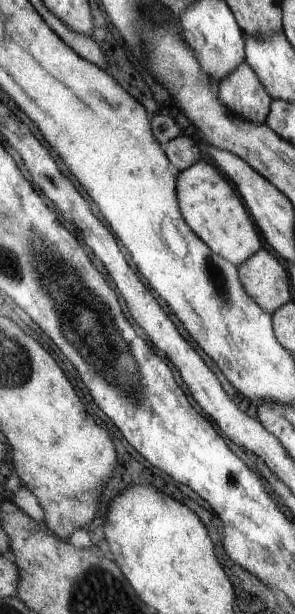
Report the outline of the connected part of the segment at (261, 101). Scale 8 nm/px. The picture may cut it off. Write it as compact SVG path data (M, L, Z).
M247 62L219 82L218 96L233 115L259 125L266 124L274 100Z

